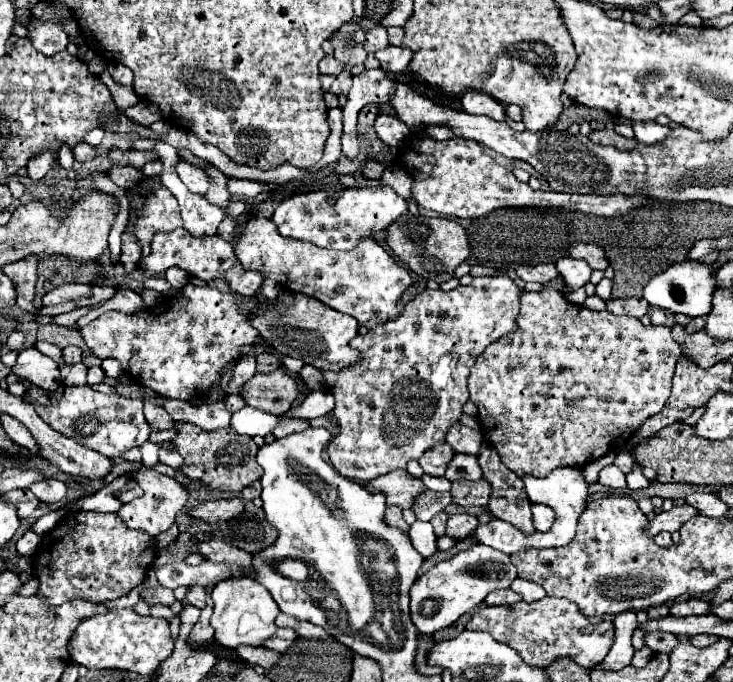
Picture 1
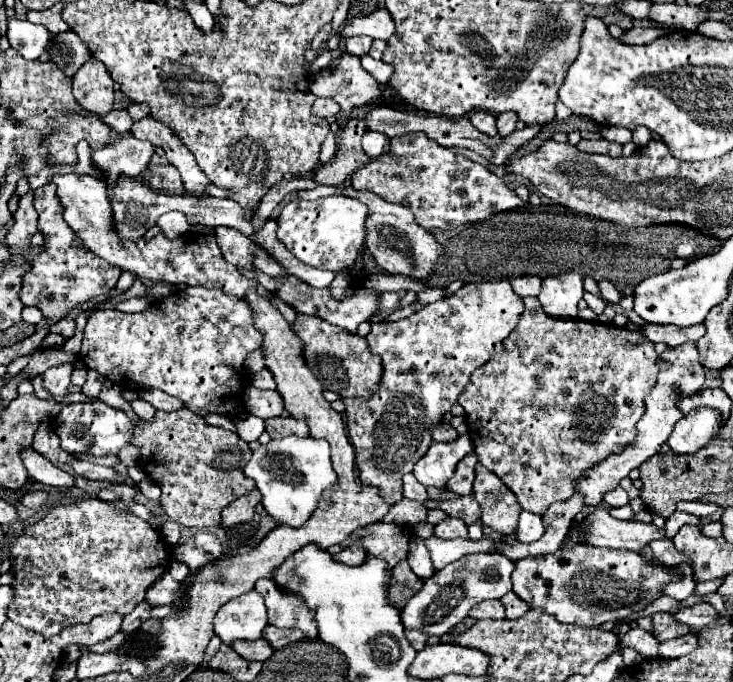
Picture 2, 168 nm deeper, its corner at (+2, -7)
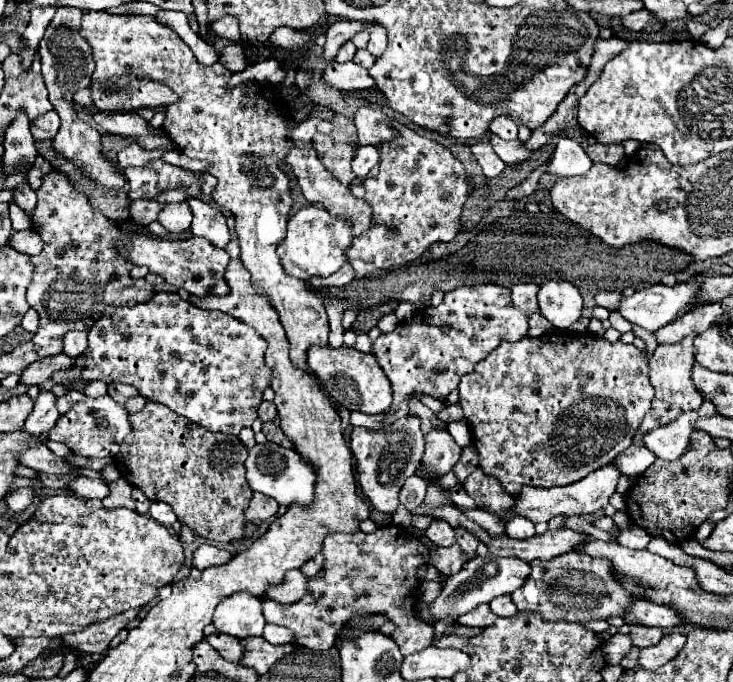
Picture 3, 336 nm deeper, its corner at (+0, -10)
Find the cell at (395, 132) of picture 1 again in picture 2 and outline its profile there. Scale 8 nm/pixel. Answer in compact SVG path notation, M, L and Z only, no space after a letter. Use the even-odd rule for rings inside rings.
M367 131L363 141L361 141L361 145L363 145L363 151L365 151L365 155L369 159L377 159L377 157L381 157L385 153L385 149L389 145L389 137L383 135L383 133Z

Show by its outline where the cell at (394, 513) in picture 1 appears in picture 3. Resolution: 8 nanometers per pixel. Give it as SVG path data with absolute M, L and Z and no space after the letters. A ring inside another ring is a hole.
M291 570L287 572L287 578L279 586L273 586L271 590L267 590L267 596L273 596L277 602L291 604L303 598L303 594L307 592L307 582L309 582L309 576L305 576L301 570Z

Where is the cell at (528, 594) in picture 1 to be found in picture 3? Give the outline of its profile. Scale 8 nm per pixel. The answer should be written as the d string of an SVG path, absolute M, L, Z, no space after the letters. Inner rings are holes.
M499 596L499 598L493 600L489 606L491 606L491 610L493 610L497 616L501 616L501 618L509 618L509 616L513 616L513 614L517 612L515 604L511 602L511 596Z

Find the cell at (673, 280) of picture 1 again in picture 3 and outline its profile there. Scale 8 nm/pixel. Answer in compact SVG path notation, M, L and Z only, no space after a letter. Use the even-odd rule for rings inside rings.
M693 274L687 282L677 282L675 286L651 284L647 288L635 292L631 298L623 298L623 302L619 306L619 314L629 322L639 324L641 328L655 332L655 330L671 324L685 310L695 310L695 308L705 306L705 300L701 298L701 282L703 282L703 274Z

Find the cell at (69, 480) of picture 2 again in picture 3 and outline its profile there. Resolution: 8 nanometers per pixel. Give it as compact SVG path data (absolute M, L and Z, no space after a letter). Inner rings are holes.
M77 476L75 480L69 480L65 484L73 494L77 496L83 496L83 498L105 498L109 494L109 488L105 482L101 480L91 480L91 478L85 478L85 476Z

